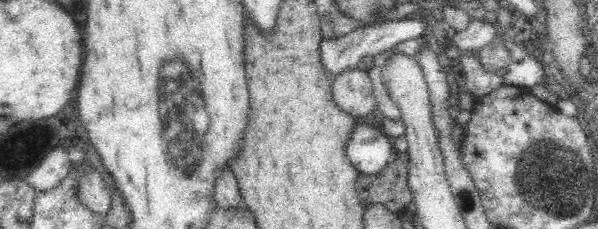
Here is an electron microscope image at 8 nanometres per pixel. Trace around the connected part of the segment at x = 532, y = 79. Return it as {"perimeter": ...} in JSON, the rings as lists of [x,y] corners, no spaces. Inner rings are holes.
{"perimeter":[[[510,46],[511,62],[501,70],[503,84],[529,89],[531,86],[550,81],[546,77],[547,67],[526,51]]]}

